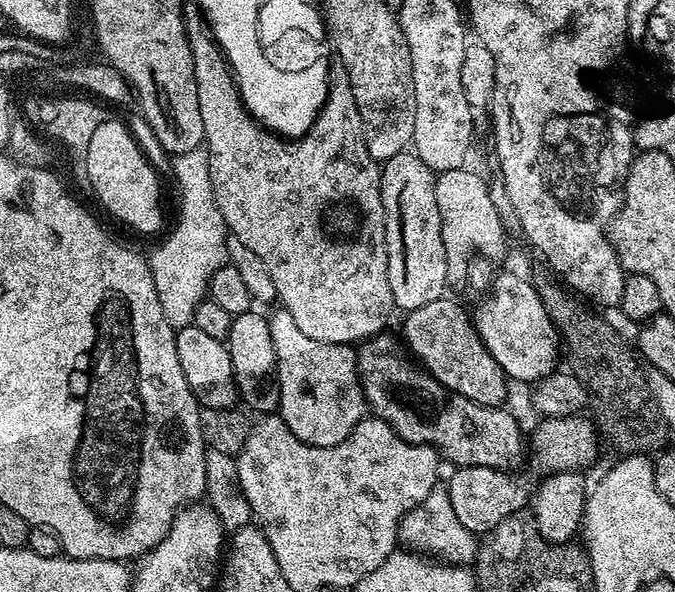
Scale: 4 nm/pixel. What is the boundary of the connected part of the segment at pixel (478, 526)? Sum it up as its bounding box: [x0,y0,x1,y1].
[446,466,530,534]

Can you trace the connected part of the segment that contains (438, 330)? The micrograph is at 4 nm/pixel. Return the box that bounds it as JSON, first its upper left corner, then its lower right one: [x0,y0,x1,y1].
[403,298,510,408]

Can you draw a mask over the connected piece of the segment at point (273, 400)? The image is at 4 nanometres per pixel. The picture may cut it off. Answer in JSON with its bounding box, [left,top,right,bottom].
[227,310,280,414]

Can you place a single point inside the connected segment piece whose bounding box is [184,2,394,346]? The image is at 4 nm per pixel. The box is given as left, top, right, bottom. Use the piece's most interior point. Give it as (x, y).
(311, 207)

